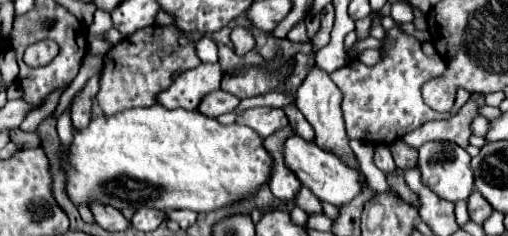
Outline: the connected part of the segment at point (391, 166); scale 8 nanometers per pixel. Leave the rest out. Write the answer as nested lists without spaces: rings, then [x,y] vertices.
[[[378,145],[374,148],[373,161],[383,173],[392,172],[396,169],[393,156],[388,146]]]

